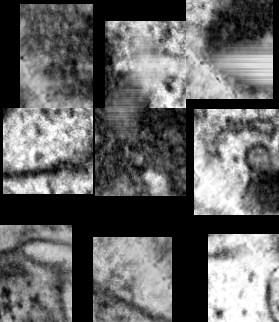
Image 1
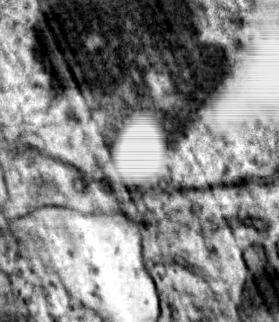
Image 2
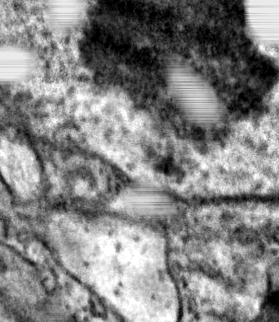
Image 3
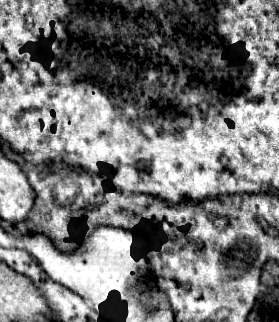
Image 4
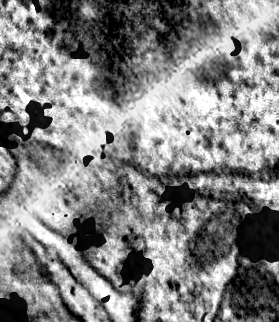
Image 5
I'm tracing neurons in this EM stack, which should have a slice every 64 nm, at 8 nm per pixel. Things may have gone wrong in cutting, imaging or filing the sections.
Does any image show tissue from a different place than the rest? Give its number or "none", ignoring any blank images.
none

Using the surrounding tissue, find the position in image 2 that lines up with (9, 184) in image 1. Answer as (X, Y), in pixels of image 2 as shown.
(197, 196)

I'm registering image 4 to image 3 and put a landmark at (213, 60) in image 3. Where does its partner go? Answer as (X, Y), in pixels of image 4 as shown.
(188, 58)

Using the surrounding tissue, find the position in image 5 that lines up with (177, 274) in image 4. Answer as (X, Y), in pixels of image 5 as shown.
(158, 244)

